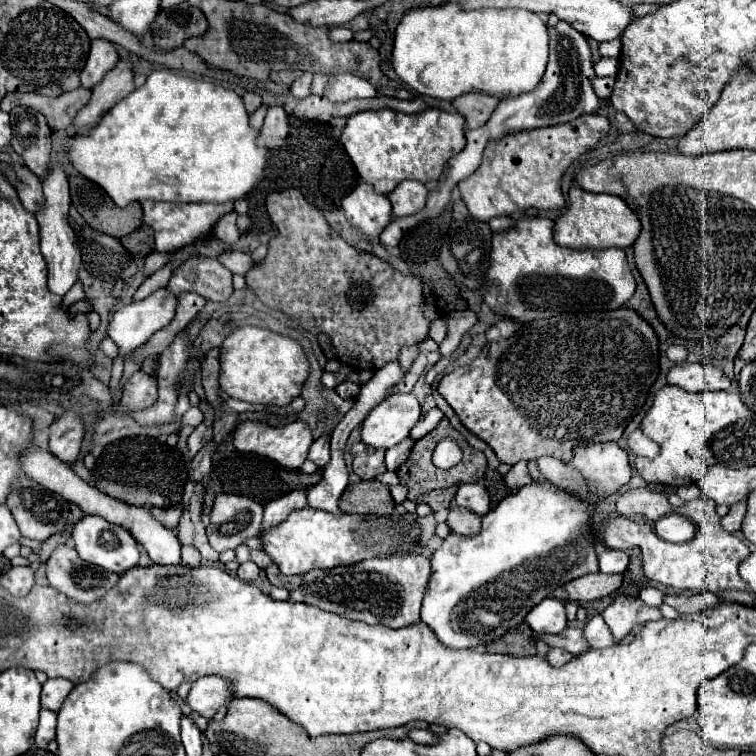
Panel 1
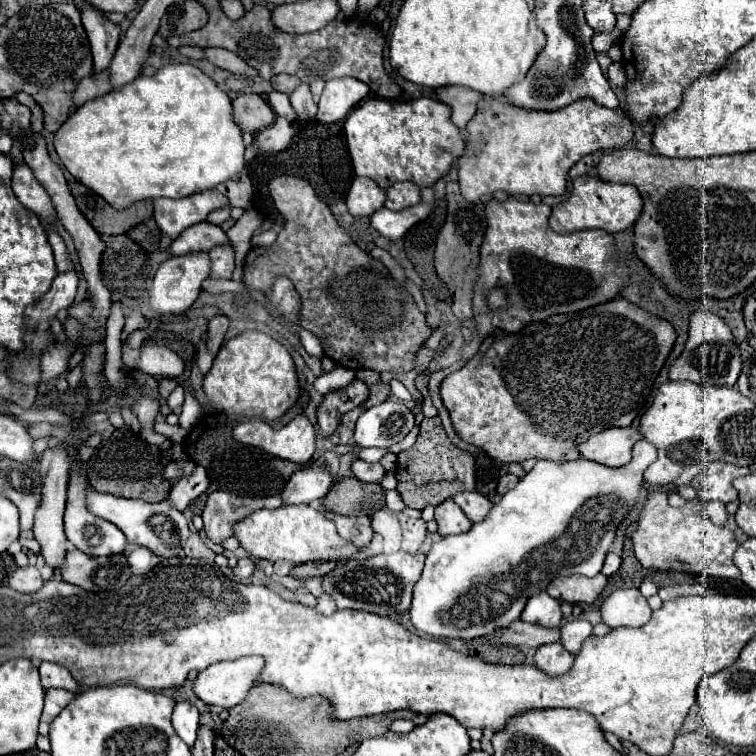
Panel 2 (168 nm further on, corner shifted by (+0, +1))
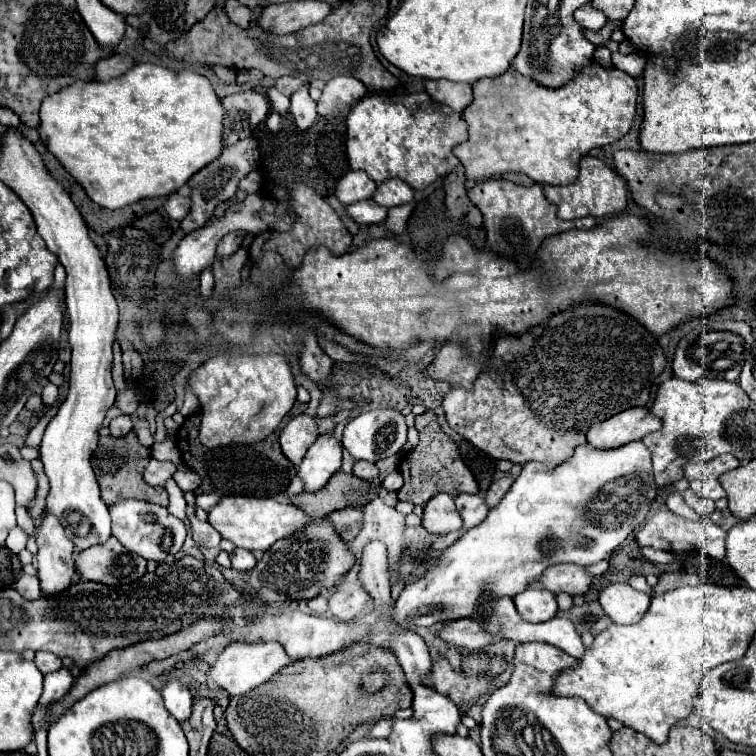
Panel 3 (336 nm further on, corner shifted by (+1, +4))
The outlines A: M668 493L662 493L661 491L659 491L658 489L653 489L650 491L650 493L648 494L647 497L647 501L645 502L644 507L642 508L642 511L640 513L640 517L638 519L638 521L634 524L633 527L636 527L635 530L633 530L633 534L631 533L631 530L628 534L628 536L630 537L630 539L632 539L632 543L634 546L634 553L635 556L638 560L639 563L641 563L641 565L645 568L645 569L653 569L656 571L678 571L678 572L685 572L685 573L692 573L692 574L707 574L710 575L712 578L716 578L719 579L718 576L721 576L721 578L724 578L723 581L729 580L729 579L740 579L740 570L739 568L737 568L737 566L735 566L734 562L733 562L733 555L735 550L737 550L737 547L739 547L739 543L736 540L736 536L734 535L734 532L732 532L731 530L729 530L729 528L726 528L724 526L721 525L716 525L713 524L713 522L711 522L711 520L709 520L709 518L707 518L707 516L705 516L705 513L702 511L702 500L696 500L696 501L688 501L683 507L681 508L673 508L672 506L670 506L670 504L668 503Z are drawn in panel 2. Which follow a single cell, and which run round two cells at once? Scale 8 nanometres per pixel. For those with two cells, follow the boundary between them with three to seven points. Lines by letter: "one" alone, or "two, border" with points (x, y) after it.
A: one

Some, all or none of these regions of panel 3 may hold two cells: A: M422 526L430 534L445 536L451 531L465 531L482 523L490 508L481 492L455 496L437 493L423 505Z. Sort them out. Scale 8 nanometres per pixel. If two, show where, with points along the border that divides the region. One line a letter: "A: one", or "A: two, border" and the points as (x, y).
A: two, border (455, 496), (454, 504), (461, 516), (463, 529)

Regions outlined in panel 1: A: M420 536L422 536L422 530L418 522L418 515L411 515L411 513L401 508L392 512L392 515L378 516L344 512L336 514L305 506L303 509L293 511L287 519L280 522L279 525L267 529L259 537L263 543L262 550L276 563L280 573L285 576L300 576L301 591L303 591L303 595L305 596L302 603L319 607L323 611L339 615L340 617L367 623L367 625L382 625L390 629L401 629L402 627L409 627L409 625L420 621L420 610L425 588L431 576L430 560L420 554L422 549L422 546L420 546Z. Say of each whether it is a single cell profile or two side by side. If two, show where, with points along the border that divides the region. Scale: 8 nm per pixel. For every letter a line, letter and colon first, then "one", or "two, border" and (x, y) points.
A: two, border (419, 554), (367, 558), (351, 565), (311, 569), (299, 575)

